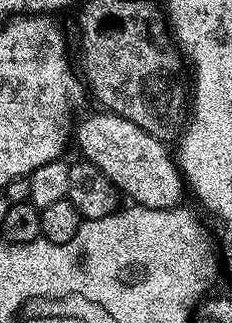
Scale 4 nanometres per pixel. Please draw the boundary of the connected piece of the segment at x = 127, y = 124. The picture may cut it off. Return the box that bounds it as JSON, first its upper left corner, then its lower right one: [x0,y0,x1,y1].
[73,111,181,209]

